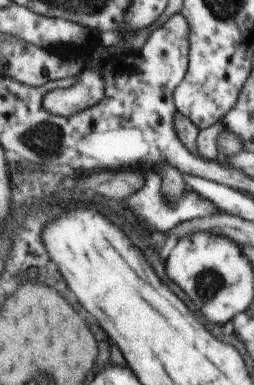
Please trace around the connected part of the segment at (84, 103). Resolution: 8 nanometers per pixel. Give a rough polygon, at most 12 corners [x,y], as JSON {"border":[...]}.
{"border":[[84,65],[70,87],[44,95],[43,107],[71,117],[105,95],[99,68]]}

